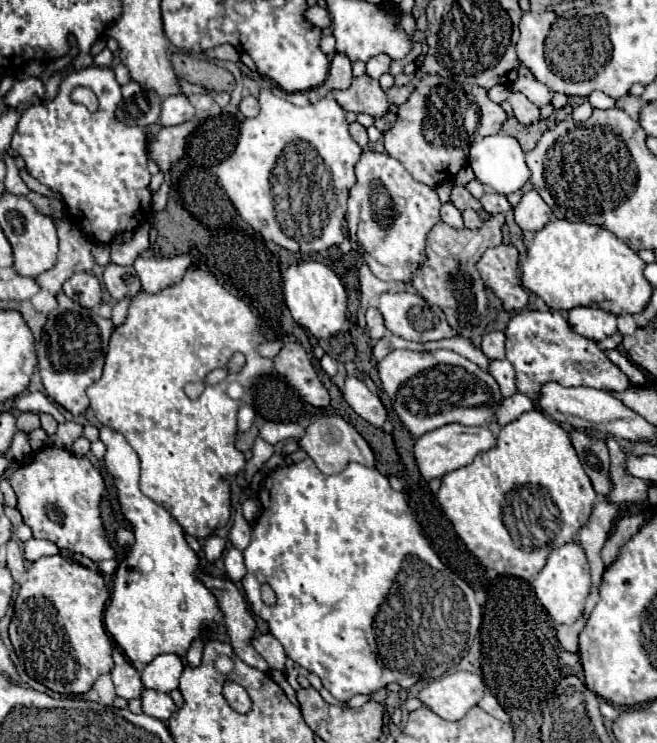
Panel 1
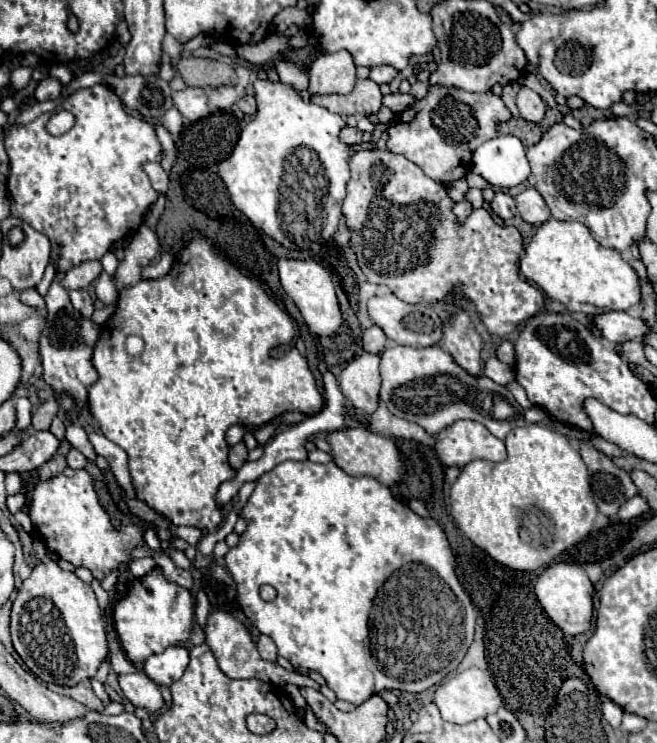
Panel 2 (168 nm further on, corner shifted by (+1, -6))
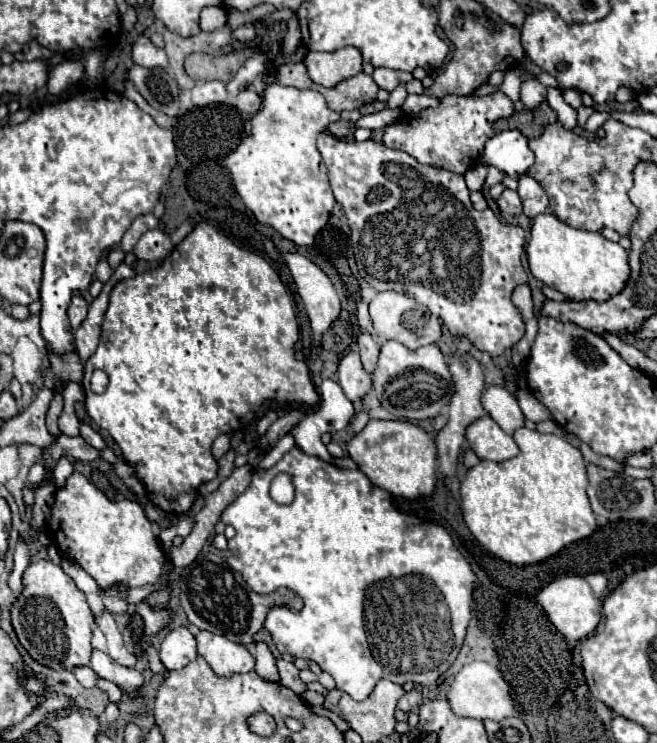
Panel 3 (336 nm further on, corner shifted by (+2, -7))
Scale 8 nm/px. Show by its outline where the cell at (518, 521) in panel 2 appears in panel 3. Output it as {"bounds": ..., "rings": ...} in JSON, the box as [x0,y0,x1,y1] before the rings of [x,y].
{"bounds":[460,427,596,565],"rings":[[[528,427],[516,429],[514,441],[520,447],[520,453],[514,459],[502,463],[480,461],[466,473],[464,481],[460,483],[462,517],[470,533],[480,541],[486,551],[506,563],[528,565],[544,561],[556,555],[566,545],[592,535],[592,531],[596,529],[596,517],[590,509],[590,501],[586,495],[588,477],[584,459],[576,447],[572,447],[564,437],[544,435]]]}

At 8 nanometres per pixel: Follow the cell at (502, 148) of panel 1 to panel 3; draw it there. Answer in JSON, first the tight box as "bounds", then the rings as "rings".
{"bounds":[482,131,534,177],"rings":[[[502,131],[486,141],[482,163],[496,167],[508,177],[520,177],[532,167],[534,153],[528,149],[528,139],[520,131]]]}

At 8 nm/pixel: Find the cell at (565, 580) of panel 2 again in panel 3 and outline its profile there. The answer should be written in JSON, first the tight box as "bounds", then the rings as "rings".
{"bounds":[538,575,602,641],"rings":[[[564,575],[554,581],[550,581],[540,593],[538,593],[538,603],[546,611],[548,619],[552,625],[568,639],[568,641],[578,641],[586,635],[590,635],[600,619],[602,619],[602,601],[594,597],[588,581],[582,575]]]}

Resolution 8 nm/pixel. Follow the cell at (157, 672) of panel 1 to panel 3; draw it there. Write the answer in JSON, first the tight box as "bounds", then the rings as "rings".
{"bounds":[158,627,196,671],"rings":[[[184,627],[172,629],[158,649],[158,657],[168,671],[184,669],[196,655],[196,639]]]}

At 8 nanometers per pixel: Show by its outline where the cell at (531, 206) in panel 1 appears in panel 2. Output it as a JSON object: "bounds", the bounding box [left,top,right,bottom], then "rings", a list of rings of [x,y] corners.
{"bounds":[515,186,551,226],"rings":[[[527,186],[521,194],[515,196],[515,200],[517,200],[517,210],[525,222],[539,226],[549,220],[551,212],[549,212],[543,196],[533,186]]]}

